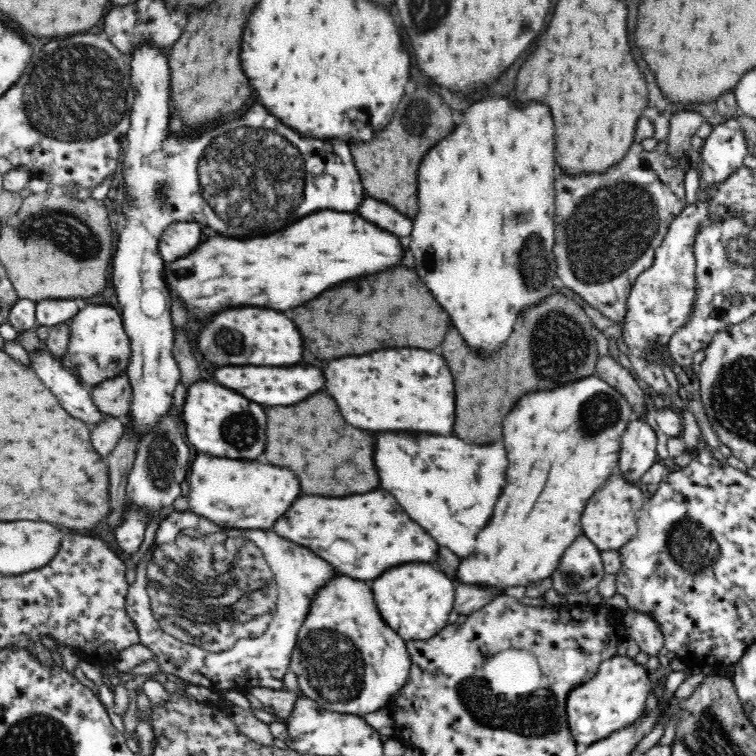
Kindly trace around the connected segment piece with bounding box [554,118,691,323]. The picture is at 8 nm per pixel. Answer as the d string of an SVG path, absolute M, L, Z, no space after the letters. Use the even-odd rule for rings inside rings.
M640 118L636 128L636 140L628 150L626 158L604 173L591 173L588 176L566 176L556 178L556 224L554 254L556 254L556 274L558 284L576 292L592 308L604 316L618 322L624 318L628 308L628 296L636 277L653 265L655 250L664 241L671 222L687 207L684 179L690 160L675 160L667 151L667 141L660 136L654 150L644 150L642 140L659 135L648 118Z

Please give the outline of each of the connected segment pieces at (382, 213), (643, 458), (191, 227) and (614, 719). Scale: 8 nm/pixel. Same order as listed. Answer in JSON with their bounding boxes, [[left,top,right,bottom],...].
[[358,198,413,238],[619,418,656,484],[159,221,202,263],[568,656,652,747]]

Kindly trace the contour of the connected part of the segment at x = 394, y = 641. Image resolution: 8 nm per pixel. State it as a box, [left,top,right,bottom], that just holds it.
[289,576,412,718]

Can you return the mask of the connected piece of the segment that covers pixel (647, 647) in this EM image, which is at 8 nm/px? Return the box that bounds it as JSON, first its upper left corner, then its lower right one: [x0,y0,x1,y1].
[622,608,664,657]

